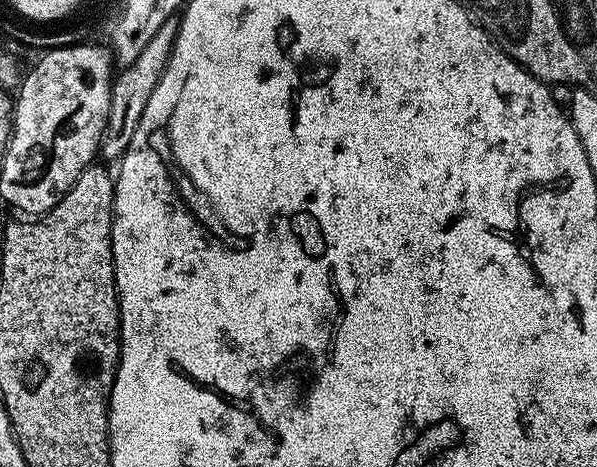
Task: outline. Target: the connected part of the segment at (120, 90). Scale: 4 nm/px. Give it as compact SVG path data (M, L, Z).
M161 29L146 41L146 45L136 60L127 64L124 71L115 76L112 80L112 92L110 93L110 109L108 119L104 123L104 135L100 138L99 158L112 159L118 161L124 156L124 150L130 145L130 137L134 135L134 129L142 115L142 109L146 107L146 101L150 93L154 91L154 85L158 85L160 75L164 71L164 66L168 63L169 56L172 55L172 44L174 42L171 34L167 35L167 30Z

